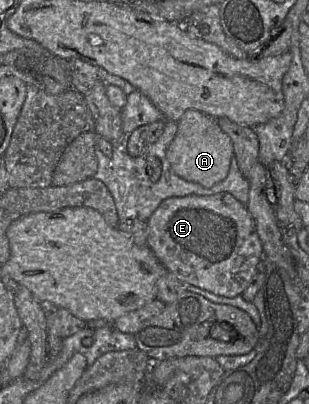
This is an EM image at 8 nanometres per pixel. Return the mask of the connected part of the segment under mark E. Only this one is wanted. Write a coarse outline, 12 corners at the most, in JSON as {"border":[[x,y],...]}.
{"border":[[227,192],[163,200],[147,245],[180,281],[241,295],[264,258]]}

